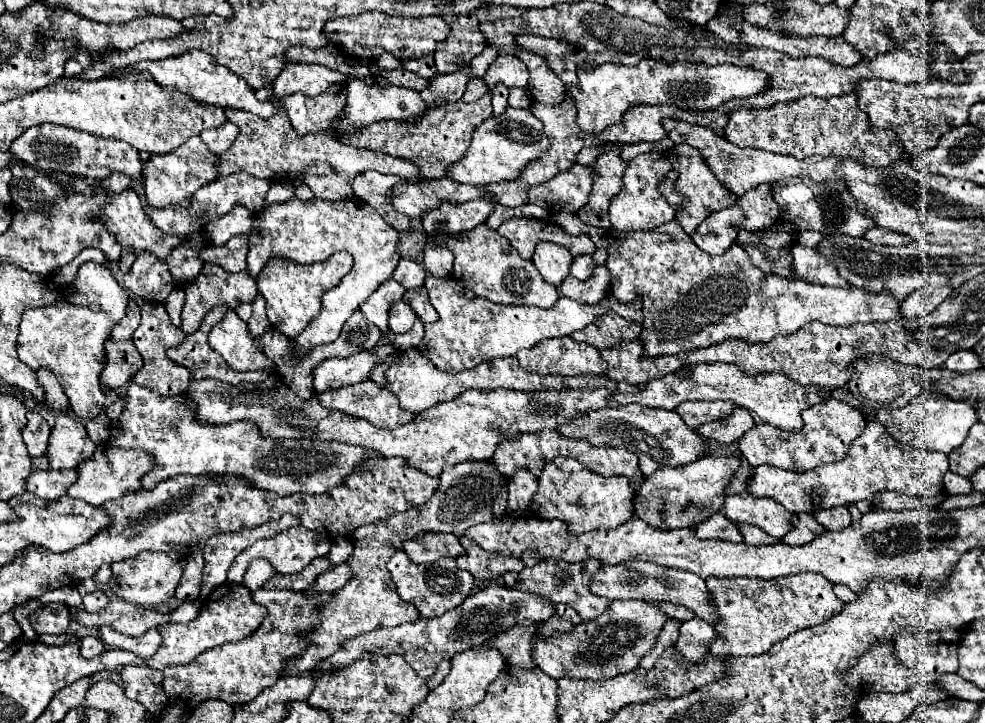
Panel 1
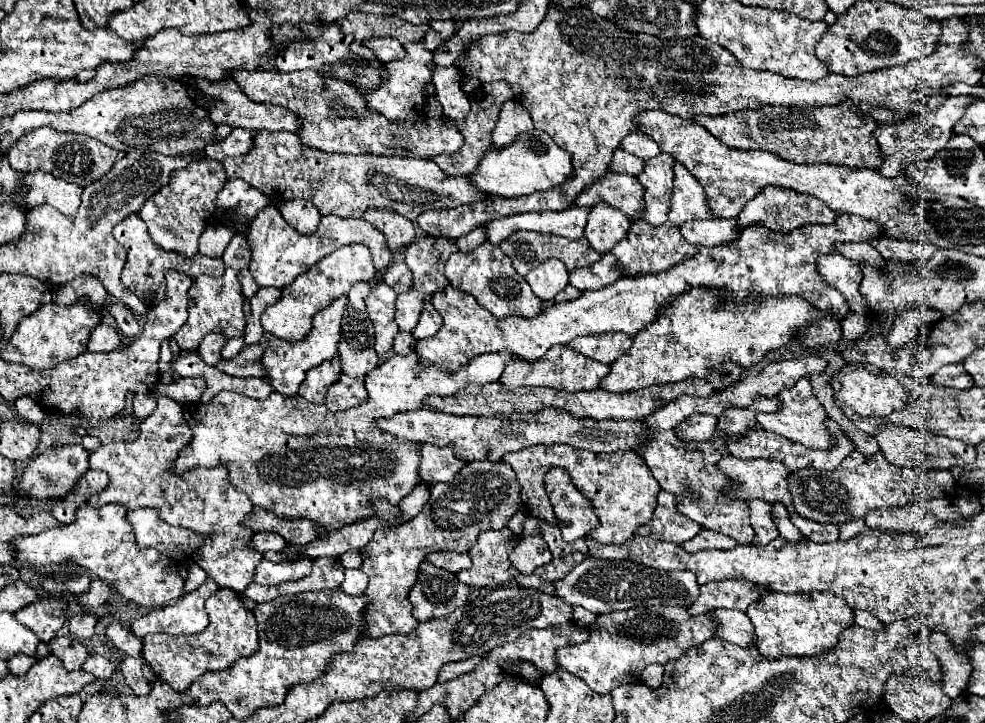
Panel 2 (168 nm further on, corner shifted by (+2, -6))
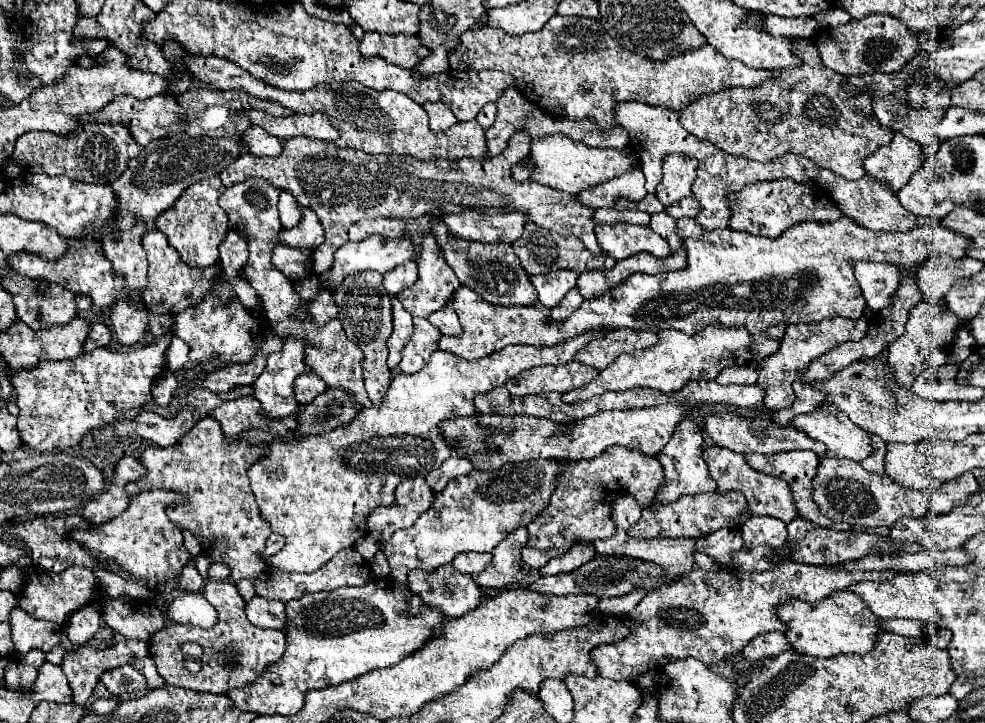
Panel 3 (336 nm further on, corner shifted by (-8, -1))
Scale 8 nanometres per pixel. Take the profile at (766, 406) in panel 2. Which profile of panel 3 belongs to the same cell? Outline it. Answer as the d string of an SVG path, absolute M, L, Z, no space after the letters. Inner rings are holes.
M832 317L832 319L822 319L818 323L798 323L798 325L788 325L786 335L780 341L780 349L764 357L762 361L756 363L758 371L758 383L766 389L764 397L764 411L778 411L792 407L794 403L794 391L792 391L792 381L798 377L800 371L804 371L814 359L826 355L834 347L846 341L860 341L868 331L868 319L846 319L846 317Z

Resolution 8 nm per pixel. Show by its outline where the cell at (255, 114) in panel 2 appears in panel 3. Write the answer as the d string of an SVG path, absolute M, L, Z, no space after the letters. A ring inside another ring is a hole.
M248 110L246 112L252 125L266 129L270 135L278 139L290 139L290 137L308 137L308 139L320 139L320 141L336 141L340 133L330 125L328 117L324 113L294 113L290 117L272 117L263 110Z

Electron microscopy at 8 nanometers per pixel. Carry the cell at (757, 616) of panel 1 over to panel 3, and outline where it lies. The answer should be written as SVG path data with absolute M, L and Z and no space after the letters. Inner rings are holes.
M838 591L818 605L802 603L800 599L790 599L778 611L778 617L788 625L786 637L792 649L814 657L834 657L840 653L870 653L876 645L880 629L880 617L872 615L864 601L848 591Z

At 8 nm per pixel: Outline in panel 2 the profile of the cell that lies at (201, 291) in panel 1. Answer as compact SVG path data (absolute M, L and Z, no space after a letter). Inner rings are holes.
M226 266L226 272L222 278L200 276L200 280L194 280L188 292L188 320L174 334L174 340L182 350L192 350L200 346L202 338L208 332L222 332L228 338L244 334L244 328L246 328L244 304L246 304L246 296L242 296L242 286L238 284L236 272L230 266Z

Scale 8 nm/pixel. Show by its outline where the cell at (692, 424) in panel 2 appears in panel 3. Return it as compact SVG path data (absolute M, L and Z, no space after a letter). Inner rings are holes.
M684 419L678 423L672 439L656 455L660 465L664 467L664 481L656 491L654 503L674 503L682 495L698 495L698 493L708 493L716 491L716 481L708 473L708 465L702 459L702 427L694 419Z

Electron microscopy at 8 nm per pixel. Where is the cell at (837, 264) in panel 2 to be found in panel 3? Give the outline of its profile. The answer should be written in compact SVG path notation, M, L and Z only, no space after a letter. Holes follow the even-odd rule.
M872 261L854 263L854 275L856 281L860 283L866 305L872 311L880 311L890 305L892 293L898 289L902 277L916 279L916 273L910 269L902 269L888 263L872 263Z

